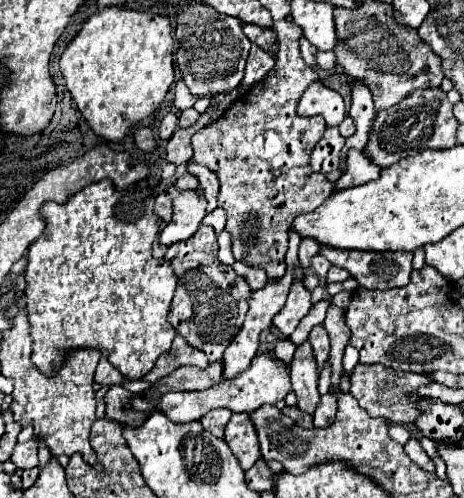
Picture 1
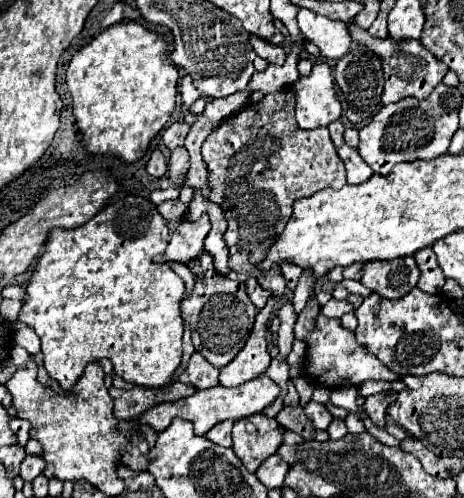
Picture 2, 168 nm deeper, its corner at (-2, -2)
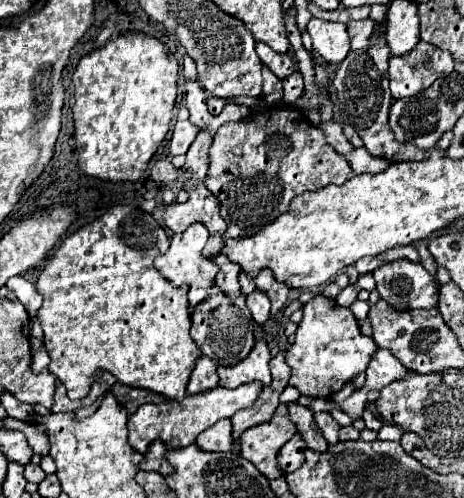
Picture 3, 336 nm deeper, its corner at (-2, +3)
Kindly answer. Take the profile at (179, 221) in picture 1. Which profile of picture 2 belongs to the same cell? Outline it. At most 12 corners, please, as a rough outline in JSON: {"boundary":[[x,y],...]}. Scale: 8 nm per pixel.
{"boundary":[[207,215],[183,221],[155,263],[183,263],[203,277],[197,259],[211,223]]}

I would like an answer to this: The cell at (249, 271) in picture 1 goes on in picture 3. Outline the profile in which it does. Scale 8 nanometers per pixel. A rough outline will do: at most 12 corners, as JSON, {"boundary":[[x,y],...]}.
{"boundary":[[261,290],[247,294],[247,306],[257,324],[269,318],[271,302]]}

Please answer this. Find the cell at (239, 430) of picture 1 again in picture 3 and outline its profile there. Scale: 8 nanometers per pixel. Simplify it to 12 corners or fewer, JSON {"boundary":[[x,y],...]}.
{"boundary":[[281,404],[269,422],[247,428],[241,456],[279,478],[277,452],[297,432]]}

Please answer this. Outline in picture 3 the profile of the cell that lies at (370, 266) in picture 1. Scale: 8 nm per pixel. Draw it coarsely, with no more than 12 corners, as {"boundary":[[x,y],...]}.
{"boundary":[[407,258],[373,272],[395,310],[437,306],[429,272]]}

